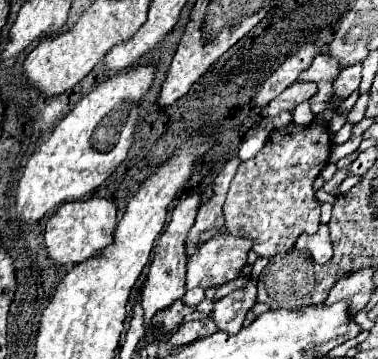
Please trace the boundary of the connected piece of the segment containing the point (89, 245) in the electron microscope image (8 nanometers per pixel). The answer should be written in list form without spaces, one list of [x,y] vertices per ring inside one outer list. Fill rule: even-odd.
[[[89,198],[61,204],[59,210],[49,218],[45,228],[47,254],[55,264],[79,264],[101,248],[113,244],[113,232],[117,224],[117,208],[107,198]]]

